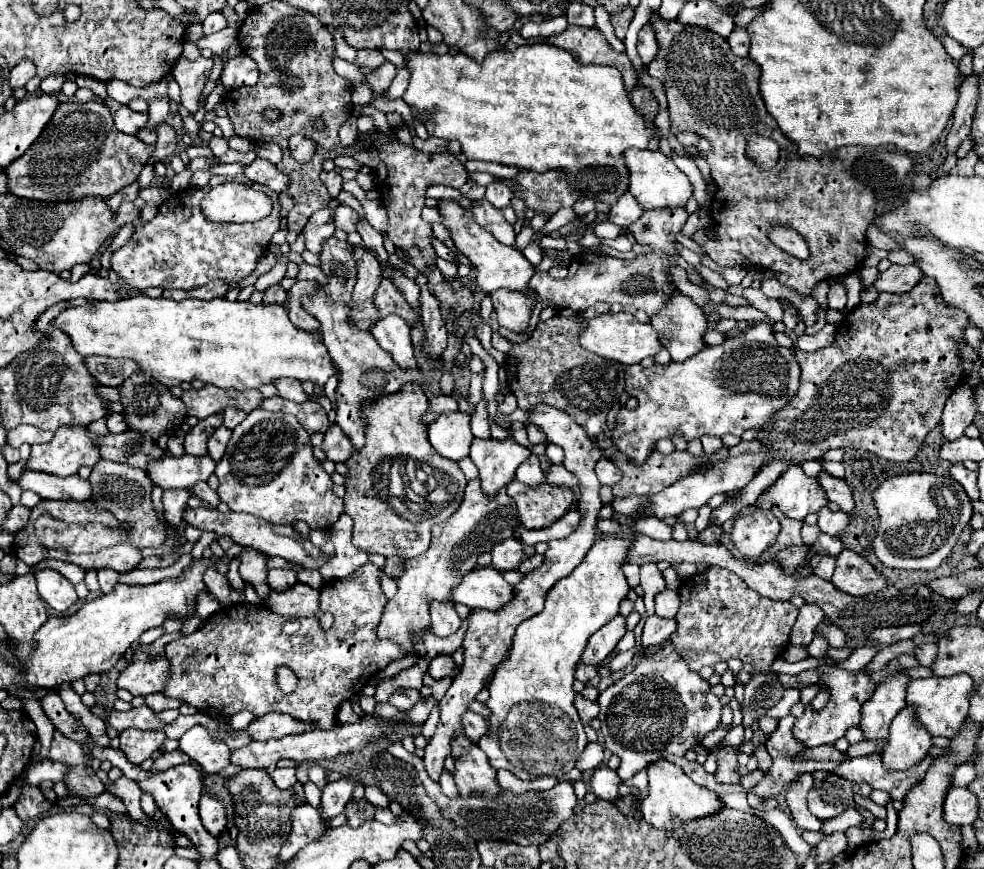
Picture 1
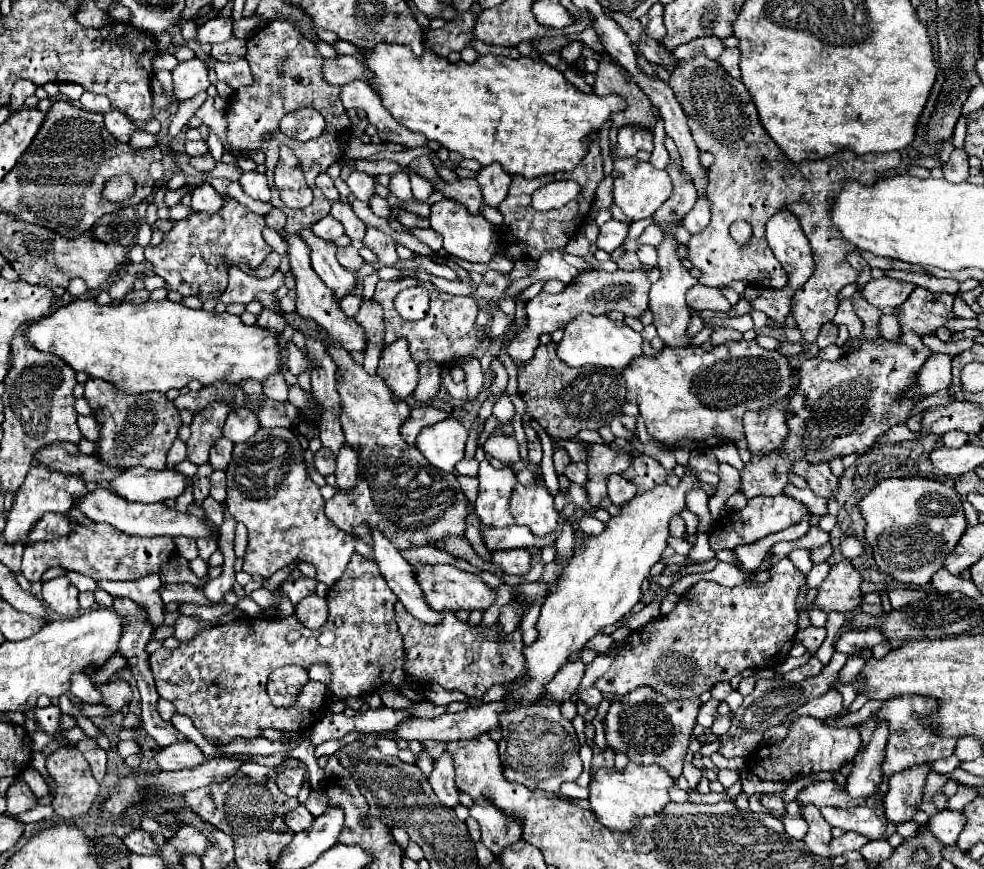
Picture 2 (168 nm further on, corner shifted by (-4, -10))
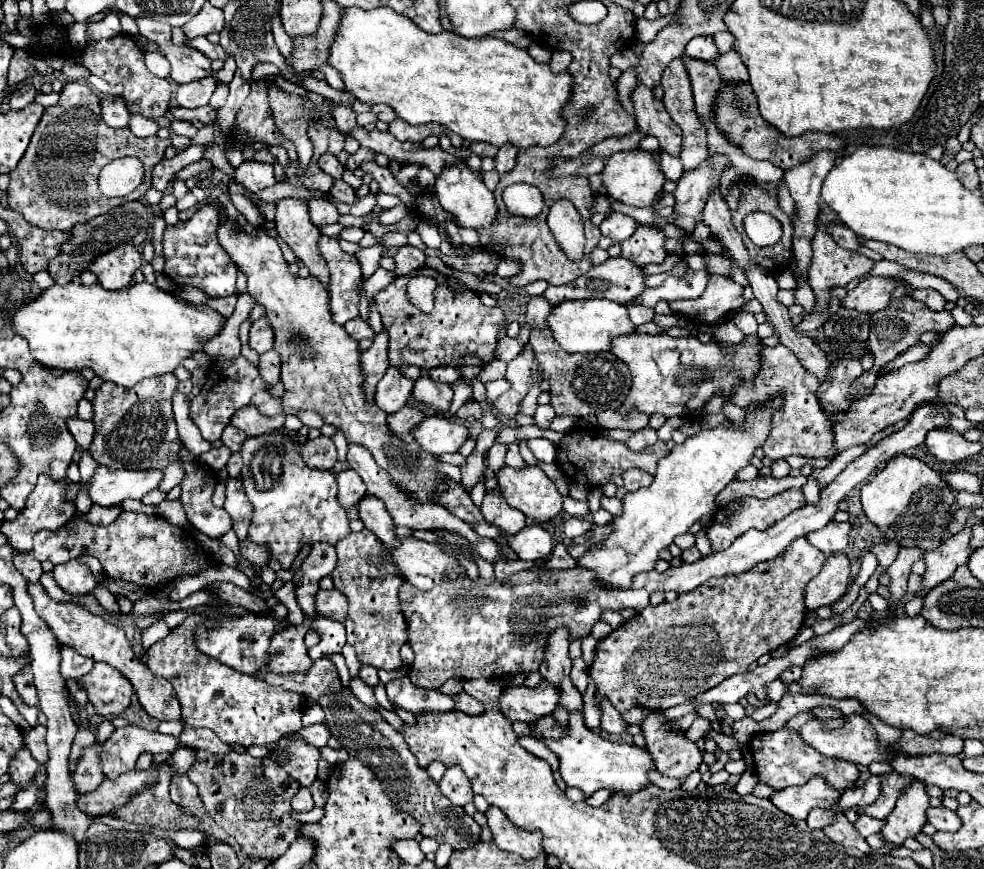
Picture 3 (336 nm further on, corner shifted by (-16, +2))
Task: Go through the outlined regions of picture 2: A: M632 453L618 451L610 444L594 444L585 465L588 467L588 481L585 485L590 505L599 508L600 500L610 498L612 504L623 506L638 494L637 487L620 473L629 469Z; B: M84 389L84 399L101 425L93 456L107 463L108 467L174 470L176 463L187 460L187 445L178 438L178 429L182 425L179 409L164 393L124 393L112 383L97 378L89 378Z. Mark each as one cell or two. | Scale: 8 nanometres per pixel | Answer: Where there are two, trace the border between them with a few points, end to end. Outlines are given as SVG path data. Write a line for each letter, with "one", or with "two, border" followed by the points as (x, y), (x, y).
A: two, border (619, 474), (613, 473), (606, 478), (607, 495)
B: two, border (177, 437), (171, 443), (166, 453), (165, 468)

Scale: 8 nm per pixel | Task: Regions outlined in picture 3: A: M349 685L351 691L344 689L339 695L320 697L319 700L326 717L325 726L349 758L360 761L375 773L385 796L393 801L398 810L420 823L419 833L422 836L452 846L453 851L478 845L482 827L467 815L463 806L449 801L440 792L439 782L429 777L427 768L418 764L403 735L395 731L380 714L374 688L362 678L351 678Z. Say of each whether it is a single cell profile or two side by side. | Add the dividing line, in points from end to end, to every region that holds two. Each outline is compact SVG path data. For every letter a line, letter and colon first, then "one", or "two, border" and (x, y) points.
A: two, border (349, 691), (364, 703), (378, 712)

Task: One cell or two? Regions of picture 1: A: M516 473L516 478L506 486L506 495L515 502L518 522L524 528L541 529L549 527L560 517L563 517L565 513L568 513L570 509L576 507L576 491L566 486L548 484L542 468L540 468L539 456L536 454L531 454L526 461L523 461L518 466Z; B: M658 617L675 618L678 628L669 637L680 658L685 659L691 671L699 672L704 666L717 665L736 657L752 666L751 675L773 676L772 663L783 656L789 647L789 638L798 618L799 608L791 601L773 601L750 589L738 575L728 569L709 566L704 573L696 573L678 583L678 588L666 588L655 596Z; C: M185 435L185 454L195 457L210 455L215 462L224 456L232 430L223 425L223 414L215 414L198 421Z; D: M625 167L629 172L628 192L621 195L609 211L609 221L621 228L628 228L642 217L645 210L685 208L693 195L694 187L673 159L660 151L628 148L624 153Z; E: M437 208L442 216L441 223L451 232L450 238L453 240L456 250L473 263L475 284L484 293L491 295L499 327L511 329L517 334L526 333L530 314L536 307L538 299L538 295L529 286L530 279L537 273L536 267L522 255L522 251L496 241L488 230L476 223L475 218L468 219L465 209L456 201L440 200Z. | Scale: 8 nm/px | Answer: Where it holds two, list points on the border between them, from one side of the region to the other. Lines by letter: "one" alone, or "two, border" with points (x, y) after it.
A: two, border (515, 478), (523, 485), (531, 488), (547, 484)
B: two, border (678, 588), (679, 605), (675, 618)
C: two, border (222, 425), (210, 435), (206, 443), (207, 454)
D: two, border (628, 191), (636, 201), (645, 209)
E: two, border (490, 294), (494, 290), (507, 288), (509, 290), (516, 290), (535, 303)

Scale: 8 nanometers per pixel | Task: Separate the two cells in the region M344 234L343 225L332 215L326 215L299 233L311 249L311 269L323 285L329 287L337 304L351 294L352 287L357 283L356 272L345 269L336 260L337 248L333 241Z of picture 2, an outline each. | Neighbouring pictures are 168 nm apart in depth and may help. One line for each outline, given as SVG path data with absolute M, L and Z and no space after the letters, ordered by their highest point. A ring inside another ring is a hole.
M326 215L320 221L310 225L309 229L319 239L330 242L335 241L338 237L344 236L345 234L343 225L337 219L334 219L332 215Z
M309 228L303 229L299 235L311 249L311 269L320 277L323 285L329 287L334 302L338 304L340 299L351 294L352 287L357 283L356 272L340 266L336 260L334 242L319 239Z

